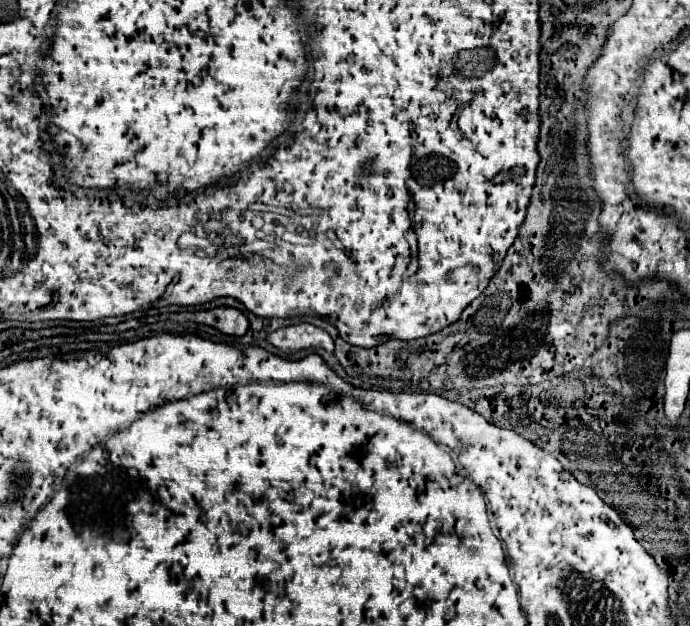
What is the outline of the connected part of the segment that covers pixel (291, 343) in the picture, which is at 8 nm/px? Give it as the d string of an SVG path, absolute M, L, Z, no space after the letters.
M298 323L298 325L288 325L272 331L266 337L274 347L280 347L282 351L300 351L300 349L316 349L322 347L326 351L334 351L334 341L332 337L310 323Z

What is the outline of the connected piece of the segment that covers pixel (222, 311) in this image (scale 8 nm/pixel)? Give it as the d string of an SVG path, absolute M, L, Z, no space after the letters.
M214 307L206 311L196 311L194 321L212 325L222 333L236 335L236 337L242 337L248 331L248 319L244 317L242 311L234 307Z

